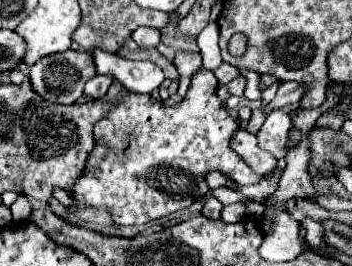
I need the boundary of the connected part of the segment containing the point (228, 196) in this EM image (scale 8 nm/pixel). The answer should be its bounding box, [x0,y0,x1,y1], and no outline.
[213,186,243,204]

